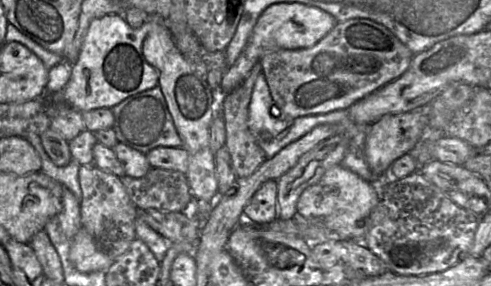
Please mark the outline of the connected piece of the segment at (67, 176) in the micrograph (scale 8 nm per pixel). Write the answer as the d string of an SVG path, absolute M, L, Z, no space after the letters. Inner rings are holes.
M30 133L24 138L34 147L39 155L41 159L41 171L59 182L62 186L67 187L80 203L82 191L79 184L78 173L81 165L72 158L66 166L57 166L45 152L41 139L37 134Z

